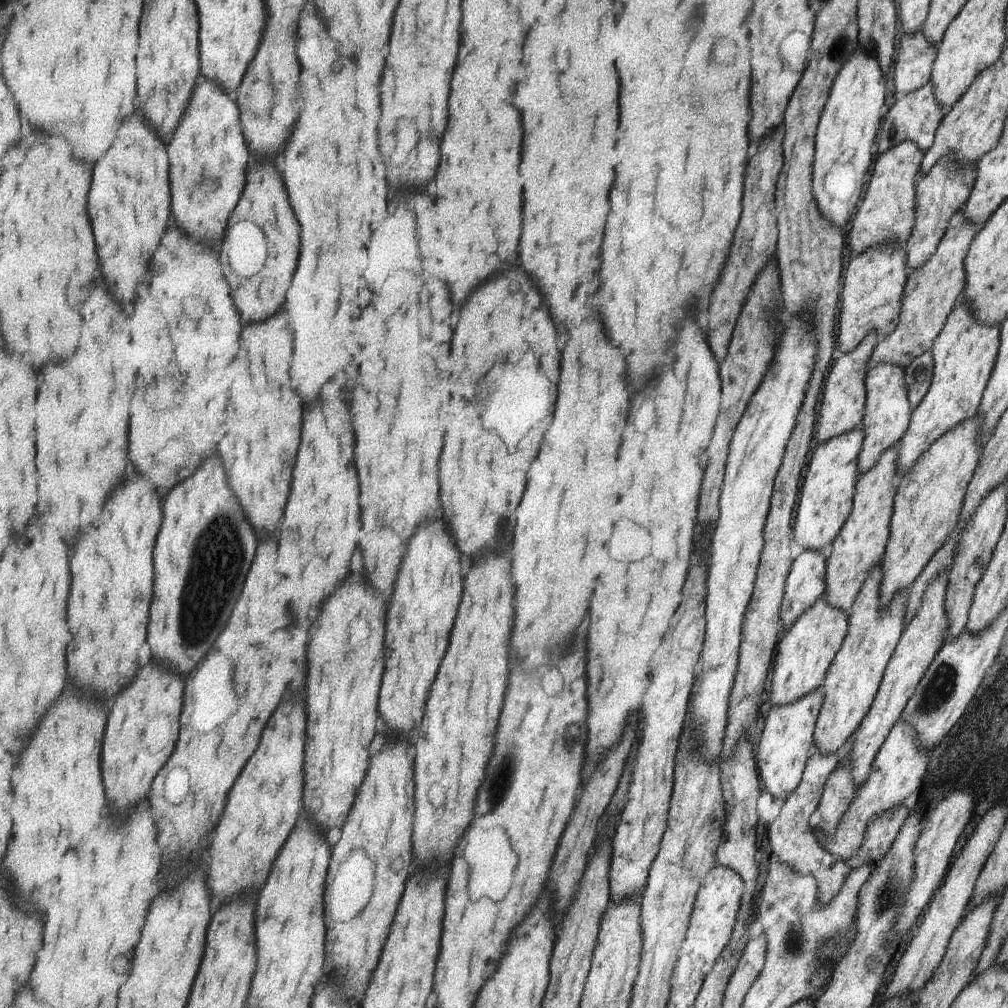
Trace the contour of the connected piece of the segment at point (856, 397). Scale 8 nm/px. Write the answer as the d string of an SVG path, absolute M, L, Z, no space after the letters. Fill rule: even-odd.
M871 330L855 350L847 354L841 354L828 368L822 386L821 404L817 412L817 424L815 424L815 440L817 444L823 444L839 434L851 432L853 428L860 426L865 402L864 378L868 369L867 362L873 347L879 337Z

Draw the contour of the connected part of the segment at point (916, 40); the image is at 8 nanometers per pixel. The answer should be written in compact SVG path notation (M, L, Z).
M920 30L902 34L898 42L892 80L895 92L902 96L915 92L929 81L935 46L925 40Z

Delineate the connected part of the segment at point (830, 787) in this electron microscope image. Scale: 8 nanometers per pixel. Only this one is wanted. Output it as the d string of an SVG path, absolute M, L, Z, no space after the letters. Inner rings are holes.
M841 764L834 768L827 777L815 810L808 818L812 832L821 830L825 834L833 834L839 817L853 798L855 784L849 776L849 764Z

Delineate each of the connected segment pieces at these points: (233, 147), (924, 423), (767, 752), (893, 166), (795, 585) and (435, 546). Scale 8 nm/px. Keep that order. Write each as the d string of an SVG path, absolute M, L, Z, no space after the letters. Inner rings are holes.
M201 74L197 88L191 96L191 102L183 114L183 120L175 130L175 138L171 140L171 190L175 196L173 200L175 220L177 224L183 224L183 228L187 228L187 232L191 232L193 236L203 236L207 240L221 240L227 228L227 220L235 210L235 206L239 204L241 194L245 190L245 182L247 182L245 176L247 176L251 152L247 148L247 140L239 120L241 120L241 110L237 101L233 100L215 80L209 80ZM207 176L213 176L213 180L217 178L219 182L219 188L211 198L207 198L201 190L203 178L207 180Z
M960 300L951 309L949 316L945 319L937 338L933 340L928 353L932 358L932 374L931 382L925 396L921 398L921 402L912 409L909 416L907 430L903 436L894 445L897 458L895 458L895 470L899 476L905 476L907 472L911 472L911 468L915 466L917 458L921 456L928 448L943 434L947 434L949 430L953 430L957 424L961 424L963 420L971 420L977 413L982 392L986 382L991 374L995 357L999 346L998 326L983 326L977 324L973 314L967 308L967 302Z
M820 688L809 692L807 696L791 702L791 704L785 704L785 706L772 706L769 709L767 717L760 721L763 729L760 733L759 743L757 744L757 768L759 769L761 789L767 791L773 799L785 800L799 784L804 770L804 764L807 762L807 758L812 753L813 748L813 730L816 722L816 718L819 712L819 708L822 702L822 693Z
M900 142L887 152L878 154L869 182L865 184L862 198L853 212L854 217L844 231L852 255L861 254L877 244L903 247L914 225L915 185L923 154L913 142Z
M803 550L791 563L779 606L781 626L789 626L815 604L825 590L825 562L819 551Z
M443 518L419 526L409 540L407 556L387 618L387 672L383 680L381 712L393 734L409 734L425 716L425 702L435 682L439 664L449 648L449 636L463 596L463 562L455 538Z

